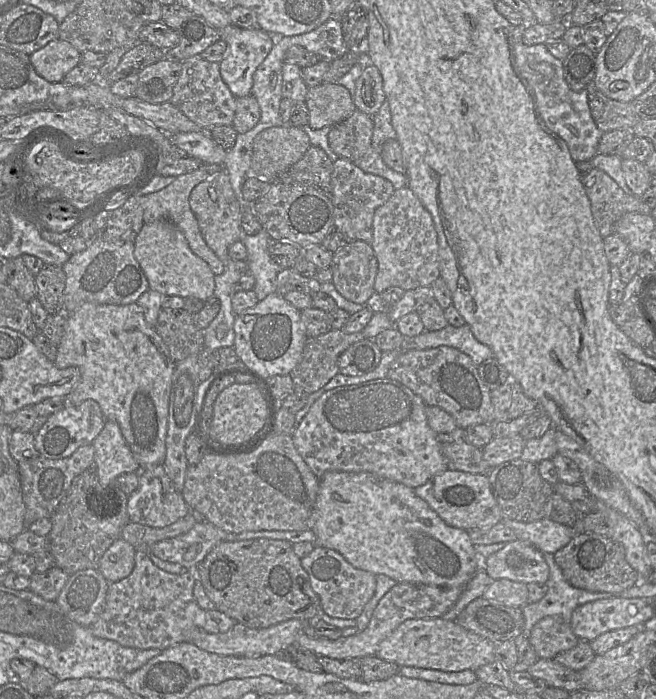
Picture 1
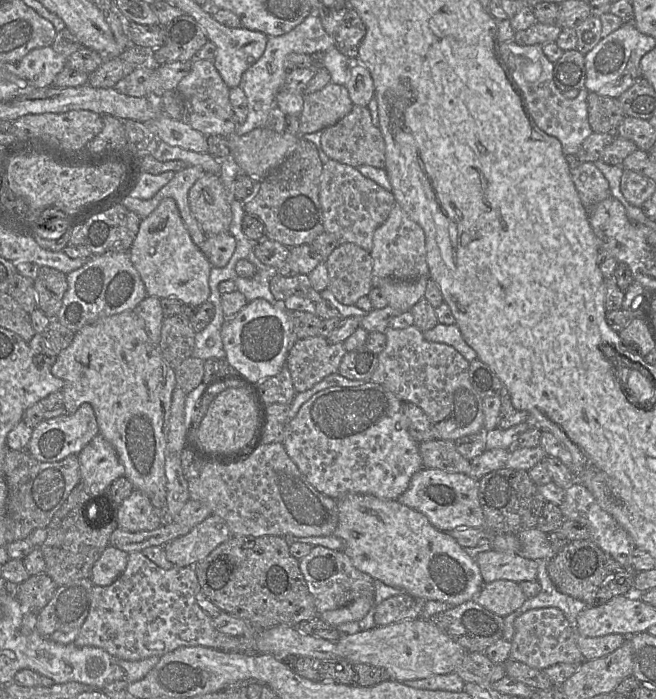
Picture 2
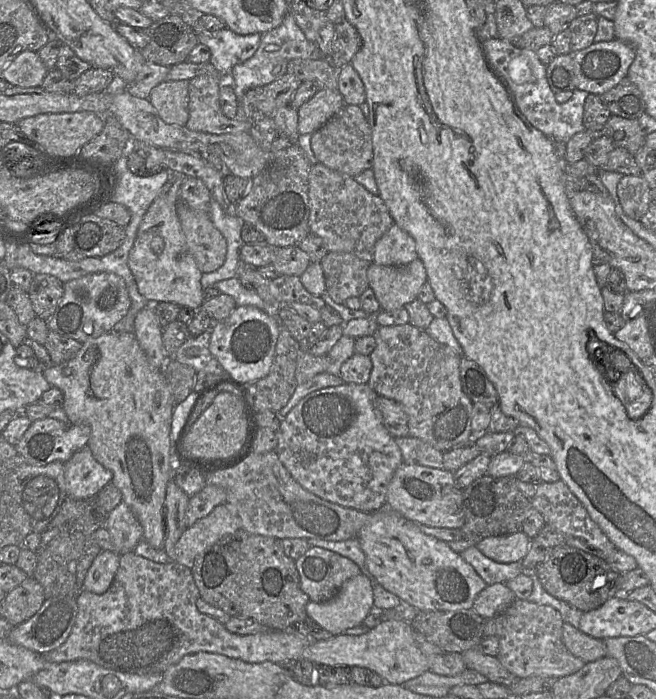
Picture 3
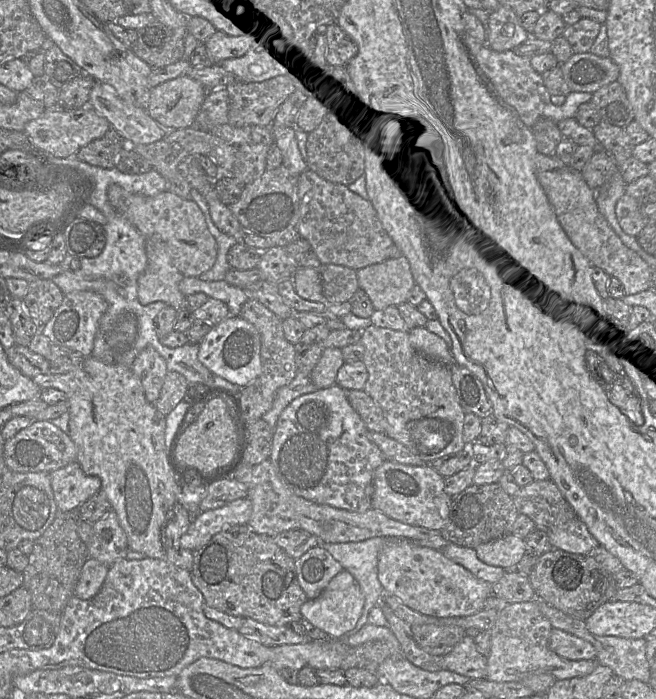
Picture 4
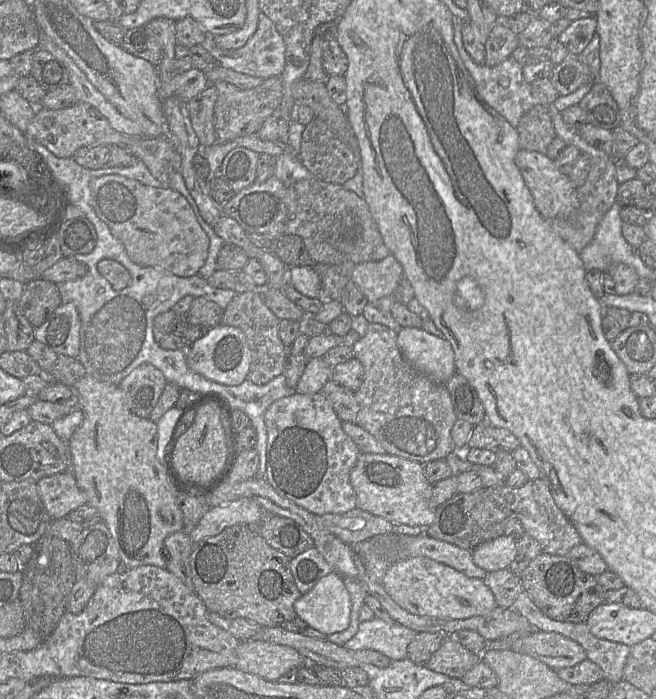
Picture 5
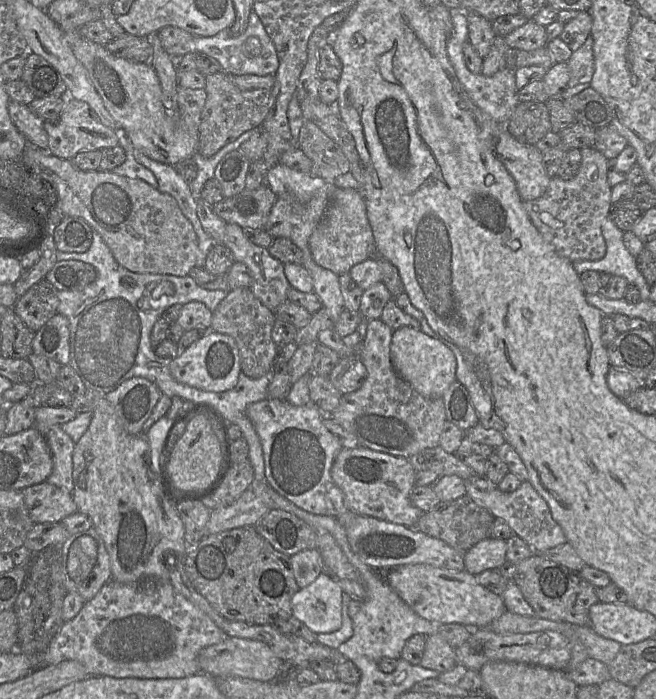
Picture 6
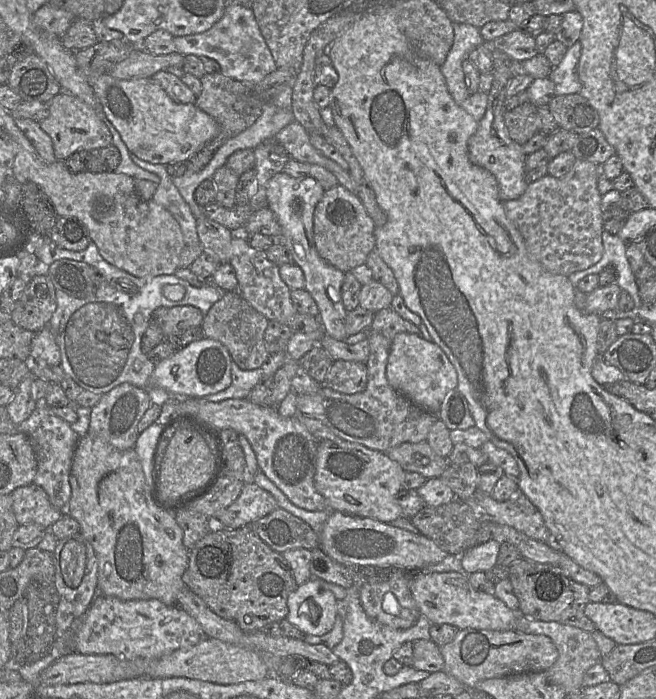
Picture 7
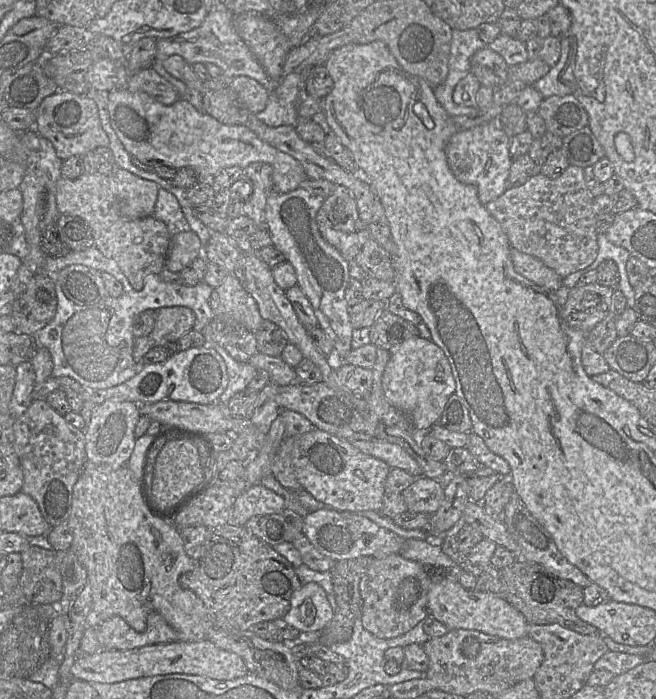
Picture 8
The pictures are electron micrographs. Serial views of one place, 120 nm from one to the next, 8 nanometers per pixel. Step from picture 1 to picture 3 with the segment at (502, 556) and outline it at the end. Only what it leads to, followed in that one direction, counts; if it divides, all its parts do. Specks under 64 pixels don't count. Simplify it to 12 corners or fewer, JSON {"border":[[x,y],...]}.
{"border":[[476,547],[460,553],[487,585],[524,572],[521,561],[498,563]]}

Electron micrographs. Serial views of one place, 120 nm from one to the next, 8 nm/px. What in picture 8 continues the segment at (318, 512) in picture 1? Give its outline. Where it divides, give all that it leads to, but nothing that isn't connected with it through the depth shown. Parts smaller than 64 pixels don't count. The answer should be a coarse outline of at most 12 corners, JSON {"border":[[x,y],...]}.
{"border":[[435,572],[429,615],[450,630],[528,636],[501,595]]}

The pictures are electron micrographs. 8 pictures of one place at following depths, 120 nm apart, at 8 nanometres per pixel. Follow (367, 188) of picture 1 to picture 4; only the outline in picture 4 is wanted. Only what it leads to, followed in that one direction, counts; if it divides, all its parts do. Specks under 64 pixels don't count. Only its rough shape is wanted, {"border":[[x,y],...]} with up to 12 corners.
{"border":[[310,169],[297,231],[321,264],[359,270],[394,243],[370,200]]}

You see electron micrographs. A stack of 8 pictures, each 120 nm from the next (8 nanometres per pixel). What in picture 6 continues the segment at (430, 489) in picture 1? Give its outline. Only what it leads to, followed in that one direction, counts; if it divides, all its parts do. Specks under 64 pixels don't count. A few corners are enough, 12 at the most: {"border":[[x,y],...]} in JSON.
{"border":[[342,448],[331,469],[348,511],[406,527],[424,512],[405,457]]}

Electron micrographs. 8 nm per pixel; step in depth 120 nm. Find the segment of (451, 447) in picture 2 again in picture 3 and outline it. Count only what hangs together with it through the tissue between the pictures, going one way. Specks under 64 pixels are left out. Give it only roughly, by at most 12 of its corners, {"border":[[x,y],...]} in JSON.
{"border":[[397,437],[403,462],[443,468],[443,452],[419,438]]}

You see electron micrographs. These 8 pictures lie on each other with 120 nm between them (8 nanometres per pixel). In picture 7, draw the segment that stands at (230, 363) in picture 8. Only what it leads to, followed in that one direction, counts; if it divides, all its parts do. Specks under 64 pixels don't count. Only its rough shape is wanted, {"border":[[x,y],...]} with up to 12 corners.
{"border":[[232,360],[230,386],[203,396],[209,402],[245,399],[261,368],[244,371]]}

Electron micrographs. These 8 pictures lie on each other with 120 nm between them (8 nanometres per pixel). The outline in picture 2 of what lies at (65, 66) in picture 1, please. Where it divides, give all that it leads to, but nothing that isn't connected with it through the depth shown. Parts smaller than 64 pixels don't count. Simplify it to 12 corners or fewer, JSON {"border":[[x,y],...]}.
{"border":[[51,46],[36,48],[16,64],[35,88],[49,87],[67,58]]}

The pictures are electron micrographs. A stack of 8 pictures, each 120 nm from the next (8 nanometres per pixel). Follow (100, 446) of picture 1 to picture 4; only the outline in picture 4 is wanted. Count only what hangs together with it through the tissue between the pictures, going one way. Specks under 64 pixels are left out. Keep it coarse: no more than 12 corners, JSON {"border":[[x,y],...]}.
{"border":[[75,461],[50,472],[59,511],[78,507],[101,490],[101,480]]}

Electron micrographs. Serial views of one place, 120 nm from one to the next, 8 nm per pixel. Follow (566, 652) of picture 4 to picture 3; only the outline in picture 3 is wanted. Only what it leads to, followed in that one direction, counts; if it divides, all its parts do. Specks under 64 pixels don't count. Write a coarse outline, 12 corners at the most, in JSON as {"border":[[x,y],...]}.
{"border":[[564,623],[568,651],[585,664],[607,654],[604,639]]}

